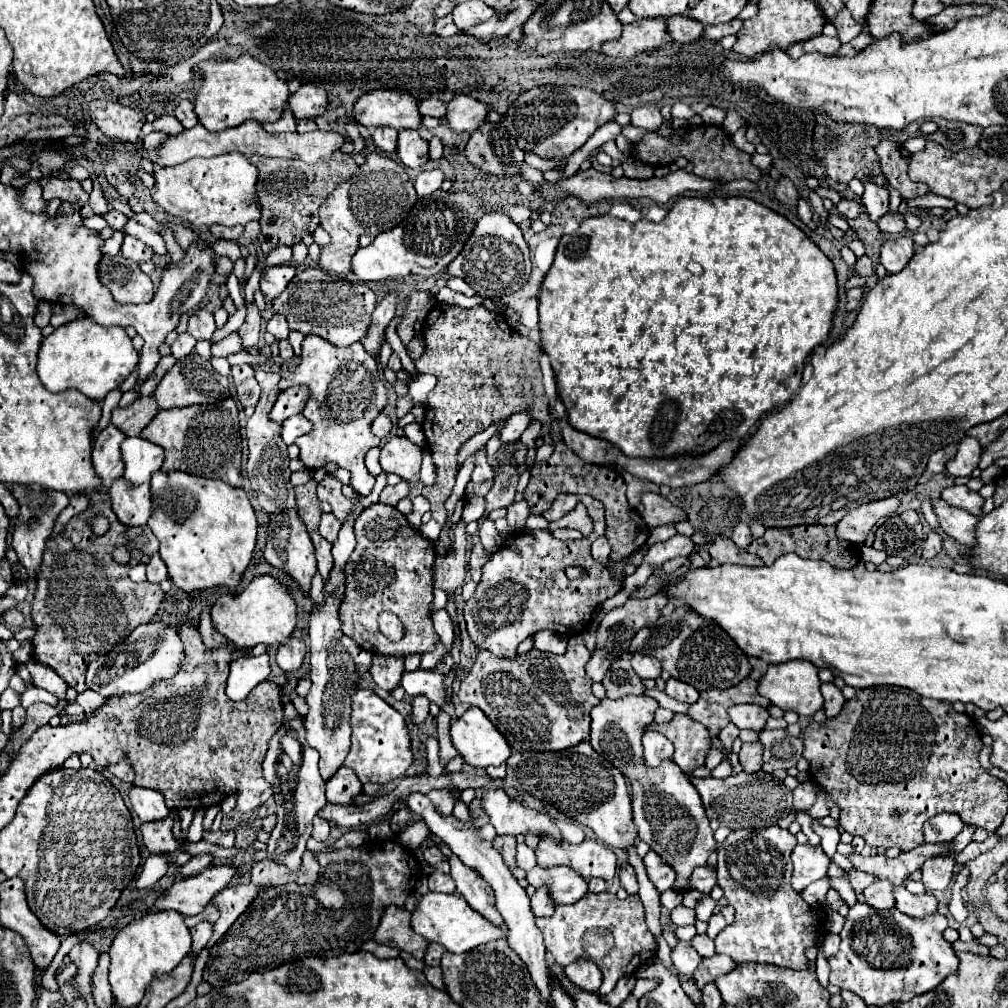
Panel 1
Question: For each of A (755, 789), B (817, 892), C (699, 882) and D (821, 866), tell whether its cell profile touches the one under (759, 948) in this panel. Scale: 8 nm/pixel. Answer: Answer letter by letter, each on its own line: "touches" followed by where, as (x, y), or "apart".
A: touches (753, 829)
B: touches (807, 902)
C: touches (716, 876)
D: touches (791, 871)

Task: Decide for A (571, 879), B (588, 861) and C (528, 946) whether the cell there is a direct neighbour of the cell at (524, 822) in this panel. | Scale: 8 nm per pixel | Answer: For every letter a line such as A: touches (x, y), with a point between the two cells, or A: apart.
A: apart
B: touches (551, 838)
C: touches (494, 827)

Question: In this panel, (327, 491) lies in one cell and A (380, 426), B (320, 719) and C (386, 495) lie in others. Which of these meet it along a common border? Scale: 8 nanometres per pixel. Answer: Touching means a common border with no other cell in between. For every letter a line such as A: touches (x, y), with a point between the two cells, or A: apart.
A: apart
B: touches (349, 508)
C: apart

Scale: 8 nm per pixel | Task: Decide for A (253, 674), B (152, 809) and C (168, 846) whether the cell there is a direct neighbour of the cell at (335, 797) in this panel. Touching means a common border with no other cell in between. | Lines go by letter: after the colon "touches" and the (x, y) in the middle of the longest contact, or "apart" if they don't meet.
A: apart
B: apart
C: apart

